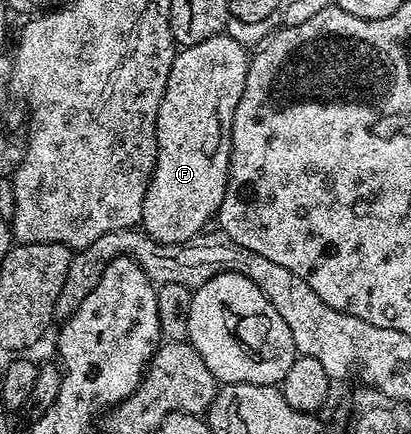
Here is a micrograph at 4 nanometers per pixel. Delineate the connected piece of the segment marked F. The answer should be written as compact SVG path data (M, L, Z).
M226 33L176 54L161 109L157 109L155 172L145 193L141 220L142 230L158 243L189 241L218 216L229 177L233 113L245 89L248 62L248 48Z

